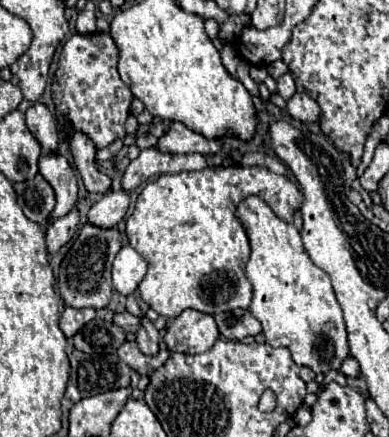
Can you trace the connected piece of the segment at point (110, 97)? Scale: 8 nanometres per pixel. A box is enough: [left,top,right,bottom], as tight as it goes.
[52,33,133,149]

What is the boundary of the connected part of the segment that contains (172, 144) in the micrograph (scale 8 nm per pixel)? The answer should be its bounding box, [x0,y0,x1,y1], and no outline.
[155,123,221,155]

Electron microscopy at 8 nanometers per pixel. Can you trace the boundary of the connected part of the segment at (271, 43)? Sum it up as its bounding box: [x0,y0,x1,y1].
[239,23,293,65]

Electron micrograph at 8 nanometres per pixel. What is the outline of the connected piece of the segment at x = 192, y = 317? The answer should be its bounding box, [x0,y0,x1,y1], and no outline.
[165,309,219,353]

